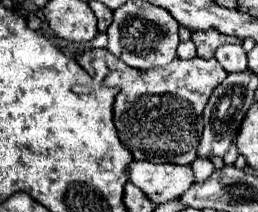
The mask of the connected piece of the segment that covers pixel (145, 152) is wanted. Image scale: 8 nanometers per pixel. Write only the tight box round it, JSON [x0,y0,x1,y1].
[78,50,226,164]

